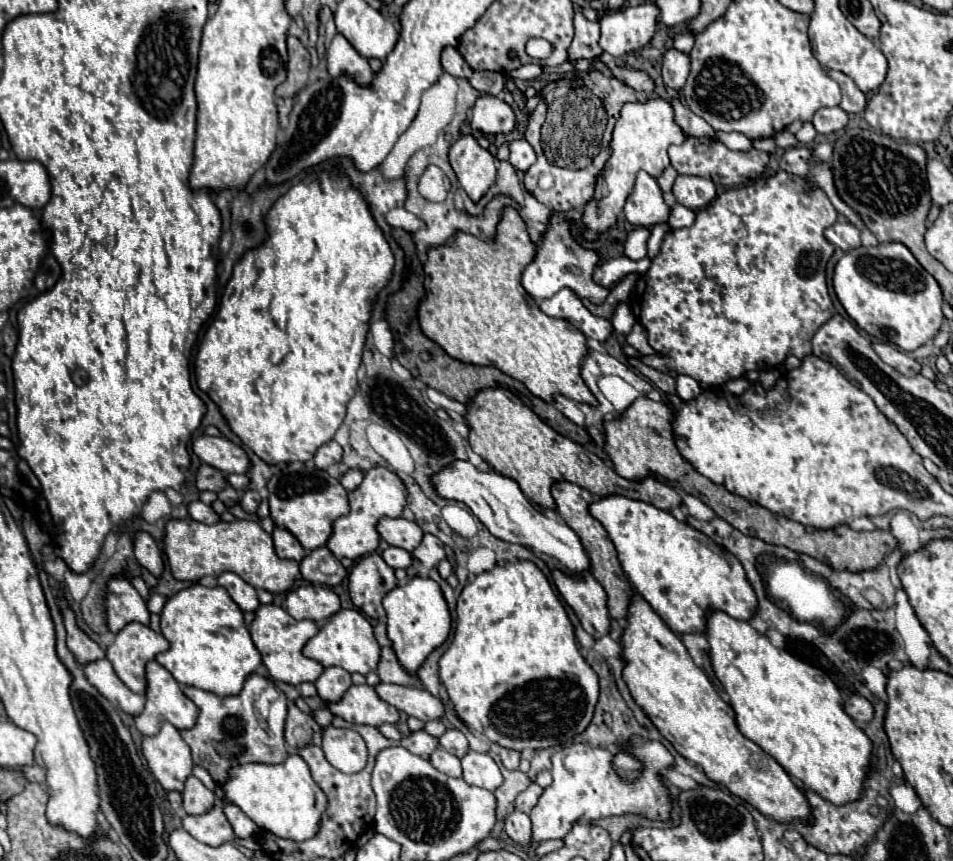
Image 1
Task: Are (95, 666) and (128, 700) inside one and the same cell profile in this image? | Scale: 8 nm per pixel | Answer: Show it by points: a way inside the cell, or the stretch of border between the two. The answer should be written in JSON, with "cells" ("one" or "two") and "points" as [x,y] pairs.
{"cells":"one","points":[[110,687]]}

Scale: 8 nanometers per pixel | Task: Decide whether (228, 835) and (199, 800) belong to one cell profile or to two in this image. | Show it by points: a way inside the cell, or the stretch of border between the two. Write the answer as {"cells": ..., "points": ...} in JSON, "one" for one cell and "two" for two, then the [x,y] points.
{"cells":"two","points":[[182,813],[188,815],[202,815],[202,813],[206,813],[206,811],[209,811],[213,807],[216,797]]}

